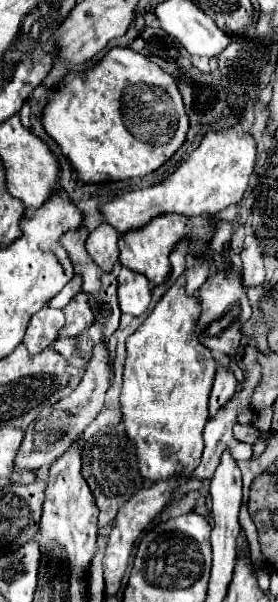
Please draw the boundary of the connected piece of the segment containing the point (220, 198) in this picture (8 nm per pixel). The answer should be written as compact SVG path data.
M240 123L228 131L208 133L200 147L162 183L156 183L148 189L138 189L132 193L124 193L104 205L100 205L100 213L108 225L124 235L128 231L136 231L146 227L152 219L178 213L178 215L218 215L228 205L240 203L250 175L256 163L256 143L250 133L240 135Z

